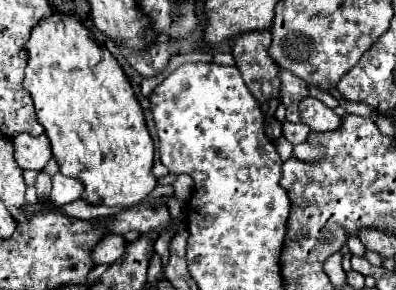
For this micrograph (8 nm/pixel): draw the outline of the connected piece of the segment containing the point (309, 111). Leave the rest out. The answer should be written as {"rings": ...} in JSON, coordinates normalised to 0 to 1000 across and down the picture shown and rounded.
{"rings":[[[770,334],[755,355],[755,397],[760,397],[760,424],[780,431],[790,452],[836,452],[861,431],[861,403],[790,334]]]}

